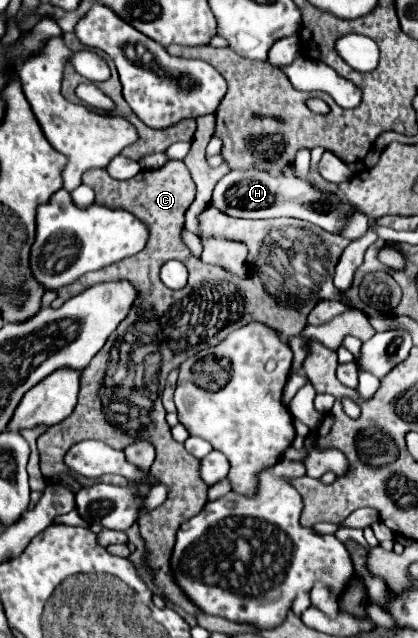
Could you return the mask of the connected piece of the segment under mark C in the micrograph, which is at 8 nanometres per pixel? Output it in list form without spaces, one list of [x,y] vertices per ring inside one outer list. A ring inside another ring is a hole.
[[[170,160],[159,169],[142,169],[140,174],[124,182],[112,180],[108,174],[100,170],[88,170],[82,176],[82,182],[96,192],[96,202],[100,206],[124,208],[130,214],[134,214],[138,220],[142,220],[150,232],[150,238],[144,250],[138,252],[136,256],[124,258],[116,264],[110,264],[108,268],[82,276],[76,284],[58,290],[58,298],[52,302],[52,306],[58,308],[72,296],[100,282],[128,280],[138,290],[138,300],[134,300],[128,316],[110,334],[110,338],[106,340],[102,350],[92,358],[88,368],[82,370],[80,394],[74,412],[60,424],[50,426],[42,436],[38,436],[42,474],[46,480],[52,480],[58,474],[69,473],[82,487],[89,487],[94,482],[126,486],[128,480],[120,475],[104,475],[95,480],[77,475],[66,468],[62,458],[70,450],[70,446],[88,438],[106,442],[116,450],[124,450],[126,446],[138,440],[152,442],[156,448],[156,462],[152,466],[152,474],[160,484],[168,488],[168,498],[160,508],[152,510],[150,514],[138,520],[140,536],[144,540],[144,550],[146,550],[144,566],[150,570],[154,586],[162,590],[162,596],[166,600],[184,608],[188,614],[200,614],[198,608],[192,608],[192,604],[188,604],[188,598],[180,592],[180,588],[172,584],[172,574],[168,572],[168,554],[172,552],[172,544],[180,524],[184,520],[190,520],[192,516],[196,516],[196,512],[204,508],[208,486],[200,480],[196,472],[198,458],[186,452],[184,444],[172,438],[170,426],[164,420],[166,412],[162,406],[162,392],[164,392],[166,376],[196,350],[208,348],[210,344],[222,340],[228,332],[252,320],[266,324],[266,316],[268,316],[270,328],[280,332],[280,336],[288,338],[294,336],[296,332],[302,332],[302,328],[306,326],[306,318],[314,308],[314,300],[338,300],[346,306],[364,308],[364,304],[360,304],[358,300],[358,282],[364,276],[364,272],[378,270],[378,262],[380,262],[378,252],[384,248],[384,242],[376,240],[374,244],[368,246],[364,264],[356,270],[350,290],[340,292],[332,284],[332,276],[334,276],[334,266],[342,250],[350,244],[350,240],[336,234],[324,234],[324,238],[318,238],[324,242],[308,246],[306,252],[296,252],[298,248],[292,246],[292,256],[290,256],[290,250],[286,250],[288,244],[294,244],[296,240],[312,240],[312,228],[316,226],[295,219],[290,224],[290,218],[280,218],[280,220],[230,218],[218,212],[218,208],[208,206],[198,214],[200,236],[238,240],[248,246],[246,280],[236,280],[236,276],[232,276],[224,268],[220,268],[220,276],[212,280],[212,268],[202,264],[202,260],[194,258],[180,238],[180,230],[184,226],[184,212],[192,202],[192,196],[196,194],[196,186],[183,161]],[[252,238],[256,238],[256,244],[248,241]],[[172,258],[180,260],[190,272],[188,284],[182,290],[168,290],[158,278],[160,266]]]

